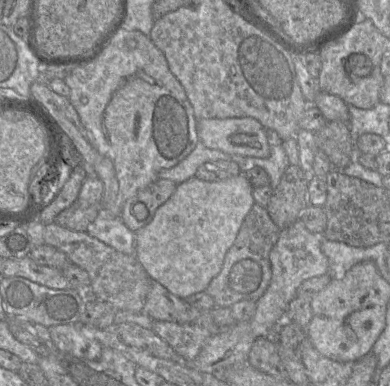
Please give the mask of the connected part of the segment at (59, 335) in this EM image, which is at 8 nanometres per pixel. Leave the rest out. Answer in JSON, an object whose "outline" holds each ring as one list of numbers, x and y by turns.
{"outline":[[80,324,54,325,47,327,50,336,60,352,85,360,98,360,102,344,87,337,80,329]]}

